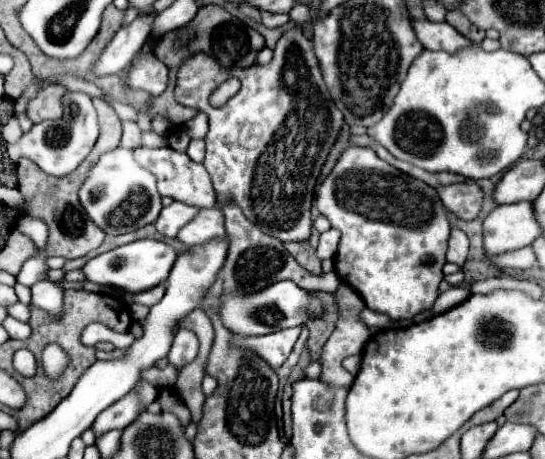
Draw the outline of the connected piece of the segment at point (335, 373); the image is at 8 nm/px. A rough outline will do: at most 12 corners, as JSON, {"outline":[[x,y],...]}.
{"outline":[[346,283],[336,289],[340,319],[324,345],[320,379],[350,387],[342,359],[370,339],[358,319],[364,301]]}

